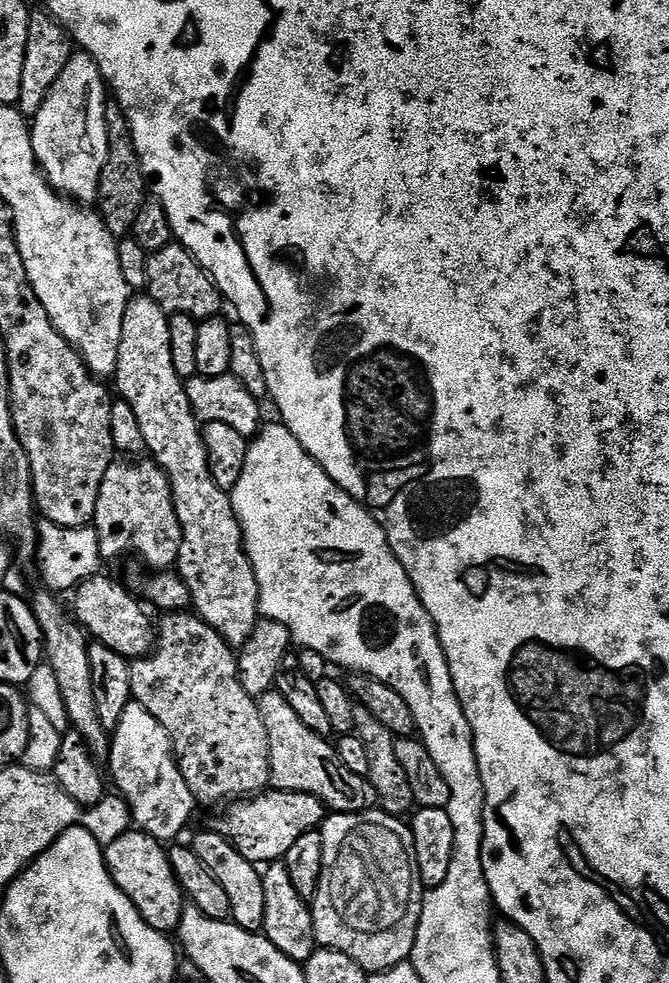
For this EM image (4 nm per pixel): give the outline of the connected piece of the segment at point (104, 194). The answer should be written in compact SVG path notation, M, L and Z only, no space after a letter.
M109 102L106 106L106 126L108 127L108 161L100 175L100 185L94 204L112 235L124 238L131 233L134 218L138 218L138 210L144 205L146 181L132 141L127 115L115 102Z

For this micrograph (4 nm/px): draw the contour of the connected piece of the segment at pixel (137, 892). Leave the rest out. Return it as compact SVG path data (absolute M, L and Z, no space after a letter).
M129 830L122 838L114 838L104 848L104 861L114 878L114 882L134 902L138 914L154 930L165 934L177 931L182 921L186 897L180 888L178 878L170 866L170 858L165 845L148 835L147 832Z

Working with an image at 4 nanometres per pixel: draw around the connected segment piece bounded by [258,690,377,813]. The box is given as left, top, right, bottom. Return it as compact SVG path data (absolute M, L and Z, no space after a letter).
M275 690L258 697L262 726L266 726L268 739L268 775L273 789L281 792L305 792L314 794L322 801L325 809L337 812L367 812L377 803L374 786L367 776L350 774L342 766L335 747L325 737L314 734L298 714L290 707L290 702Z

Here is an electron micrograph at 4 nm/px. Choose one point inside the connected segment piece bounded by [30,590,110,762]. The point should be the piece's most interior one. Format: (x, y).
(66, 644)

